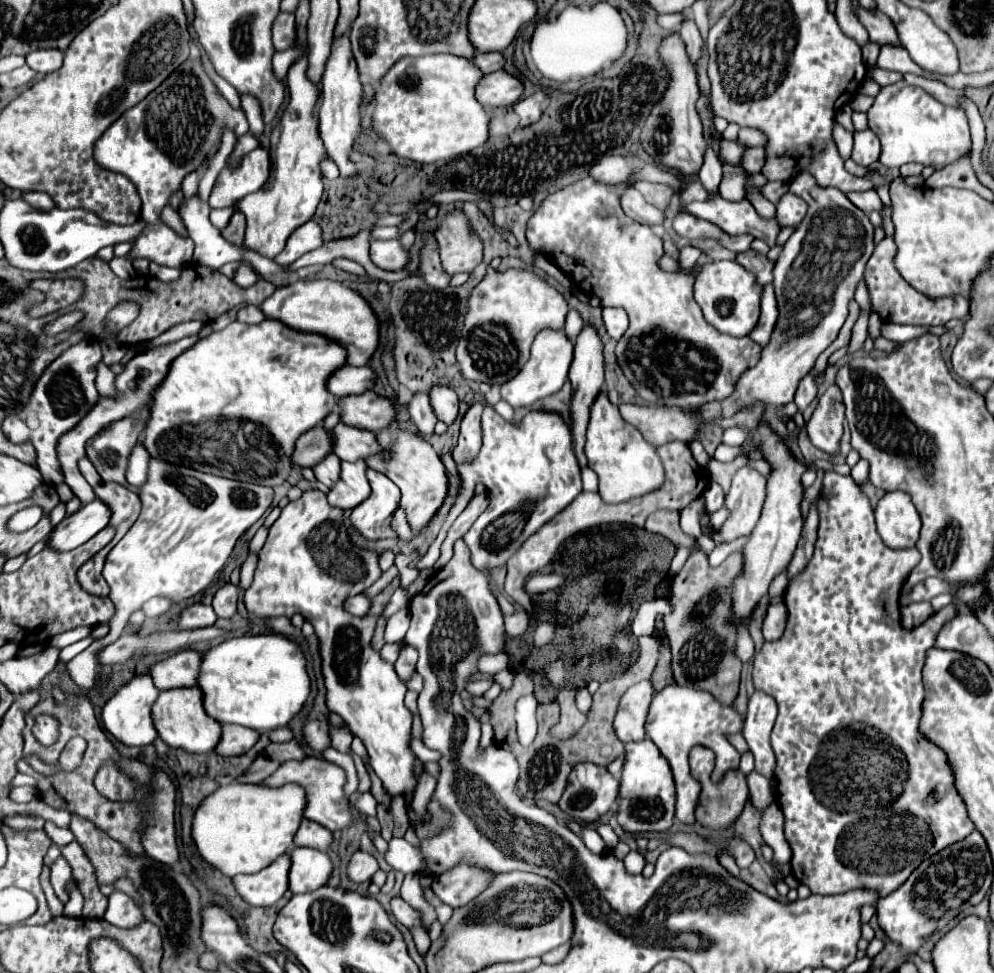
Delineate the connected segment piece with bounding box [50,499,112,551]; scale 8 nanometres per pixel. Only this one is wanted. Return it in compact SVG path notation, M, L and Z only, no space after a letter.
M94 499L92 503L78 509L74 515L68 515L62 523L58 523L50 535L50 547L58 551L70 551L84 545L96 533L110 525L112 511L110 507Z

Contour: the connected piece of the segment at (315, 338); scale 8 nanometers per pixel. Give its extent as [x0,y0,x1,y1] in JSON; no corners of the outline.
[144,319,348,487]

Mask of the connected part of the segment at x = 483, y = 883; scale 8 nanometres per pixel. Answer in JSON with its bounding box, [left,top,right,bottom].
[432,863,496,909]

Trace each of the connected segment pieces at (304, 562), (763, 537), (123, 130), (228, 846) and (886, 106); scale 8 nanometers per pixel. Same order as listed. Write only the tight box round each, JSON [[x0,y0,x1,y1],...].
[[244,489,450,839],[718,405,806,619],[94,57,248,267],[192,783,306,875],[868,81,970,169]]

